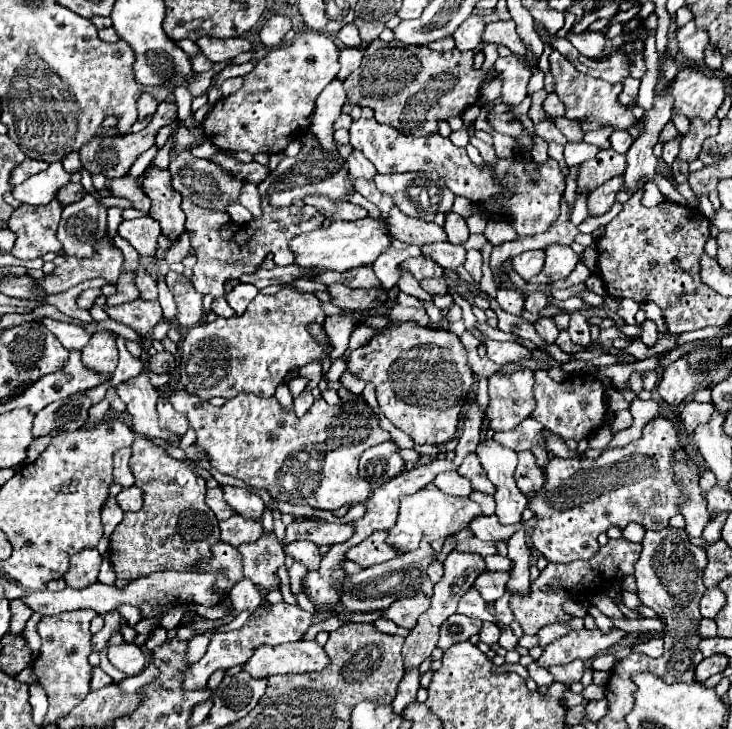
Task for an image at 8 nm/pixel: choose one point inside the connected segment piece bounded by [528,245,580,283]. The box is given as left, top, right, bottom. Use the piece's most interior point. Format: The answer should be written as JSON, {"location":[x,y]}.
{"location":[560,259]}

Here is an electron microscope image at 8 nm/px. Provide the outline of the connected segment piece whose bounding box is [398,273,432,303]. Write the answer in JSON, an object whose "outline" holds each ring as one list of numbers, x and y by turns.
{"outline":[[404,273,404,275,400,277,398,287,400,287,400,291,402,291,402,293,414,295,414,297,416,297,416,299,420,299,422,303,432,303,432,295,430,295,430,293,426,293,426,291,420,287,420,283,418,283,414,277,410,277,408,273]]}

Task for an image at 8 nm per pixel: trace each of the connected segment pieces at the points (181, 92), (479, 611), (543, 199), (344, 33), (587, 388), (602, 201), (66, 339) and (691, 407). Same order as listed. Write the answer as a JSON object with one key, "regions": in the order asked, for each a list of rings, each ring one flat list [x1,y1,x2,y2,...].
{"regions":[[[174,87,173,94,177,105,178,117,183,120,187,128,194,128,197,123,191,113,191,104,193,96,183,87]],[[474,587,460,599,458,613,468,615,468,617,476,617,480,621,494,621,494,615,492,615,488,603,482,599,482,595]],[[498,159,496,173,498,173,498,179,514,193,514,197,510,201,500,199,500,205,502,205,502,215,506,215,506,211,508,211,510,225,516,229,516,233,518,235,546,233,550,229,550,225,560,215,560,199,562,199,562,191,564,191,564,173,560,171,558,163,554,159,548,159,542,165,536,165,534,161,524,165,518,159,512,159,512,161]],[[344,25,338,35,336,35,346,47,360,47,360,37,358,37,358,29,354,25]],[[536,369,534,371,534,399,536,399,536,407,530,417,564,439,574,439,574,441,588,439,606,421,604,385,600,383,596,375,576,375,558,383,550,379,546,371]],[[612,177,610,181,606,181,598,189,594,189,588,199,590,217,598,217,598,215,604,215,606,211,610,211,610,207,614,205,614,197,622,185,624,185,624,177]],[[40,319,56,337,58,341,68,349,84,349,90,341,90,333,78,325,72,325,72,323,64,323,64,321,54,321,54,319]],[[696,401,686,403,686,407,680,413,686,433,692,433,698,425,706,425,706,421,710,421,710,413,714,413,712,403,696,403]]]}

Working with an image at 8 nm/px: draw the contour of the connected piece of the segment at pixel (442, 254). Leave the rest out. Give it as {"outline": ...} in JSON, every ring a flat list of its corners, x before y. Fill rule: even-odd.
{"outline":[[448,241,436,243,432,247,424,247,422,251,430,259,434,259,438,265,448,267,448,269,456,269,456,267,464,265,464,261,466,261,466,249,462,245,450,245]]}

